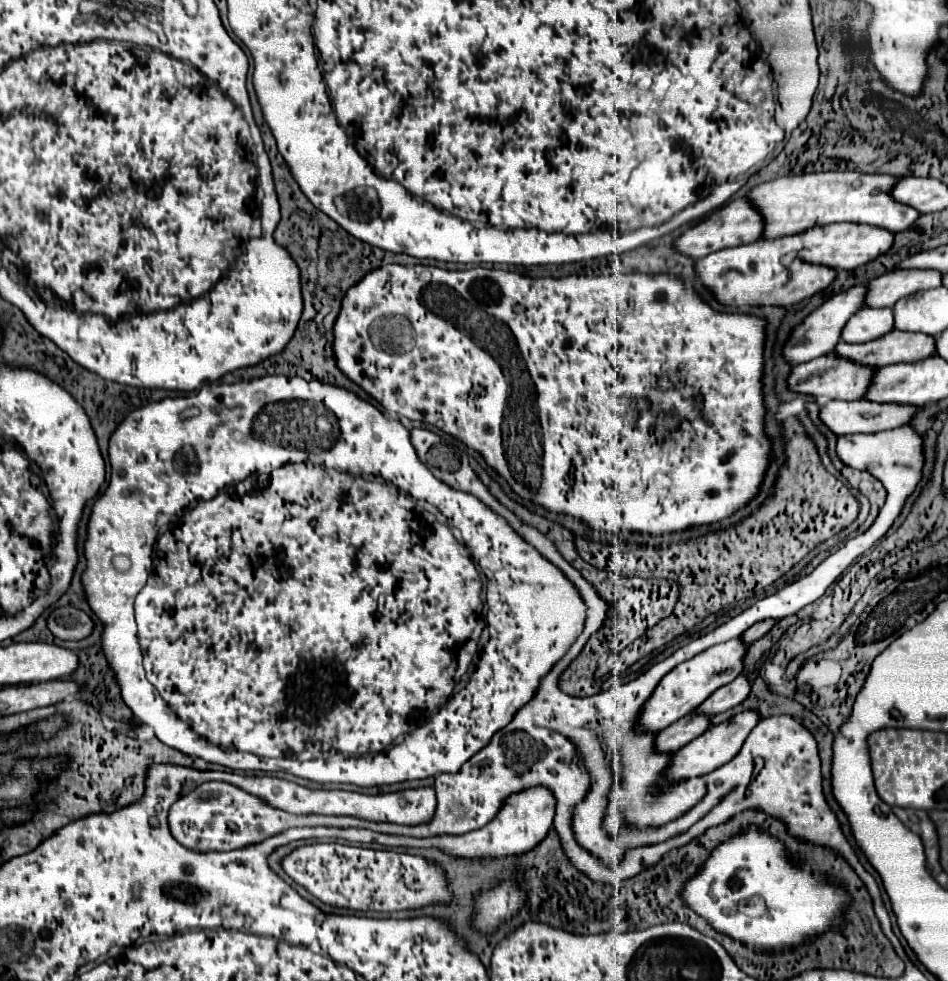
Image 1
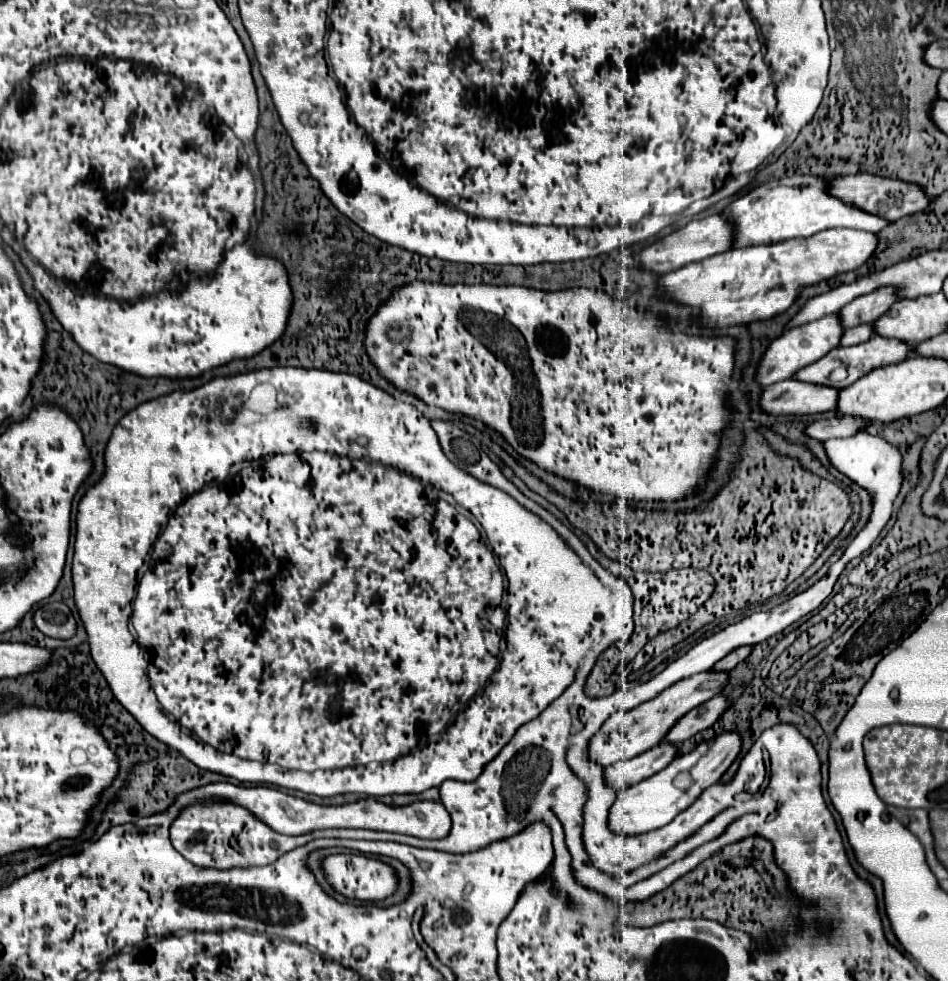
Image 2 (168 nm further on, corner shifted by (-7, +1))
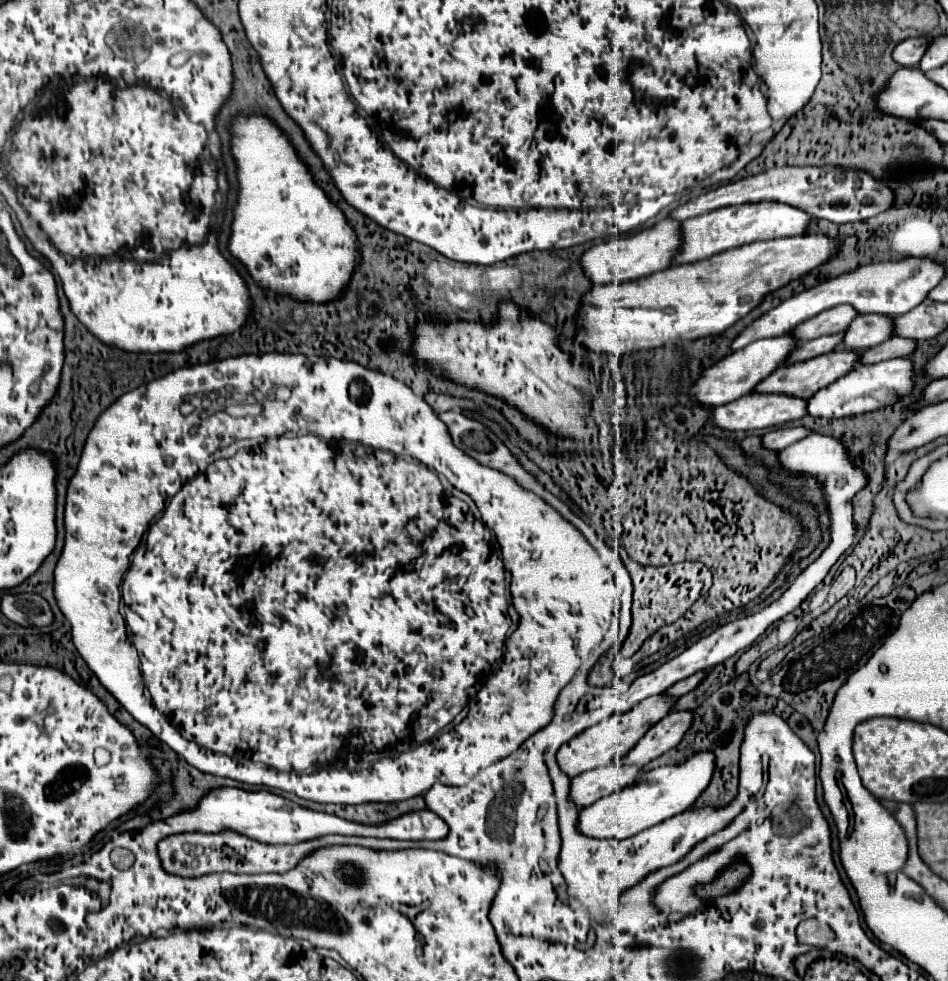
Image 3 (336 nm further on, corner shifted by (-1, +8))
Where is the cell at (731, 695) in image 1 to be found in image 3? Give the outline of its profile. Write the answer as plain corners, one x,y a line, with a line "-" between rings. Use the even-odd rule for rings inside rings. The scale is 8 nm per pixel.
689,710
669,712
653,728
649,728
647,734
637,742
637,746
625,758
617,760
617,764
637,764
643,768
653,758
675,748
675,744
681,742
681,736
689,730
691,722
693,722
693,712

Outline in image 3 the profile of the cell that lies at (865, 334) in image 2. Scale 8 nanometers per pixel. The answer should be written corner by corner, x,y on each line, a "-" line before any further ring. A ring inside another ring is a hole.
845,332
841,334
835,334
835,336
821,336
817,340
809,340
805,344
801,344
797,348
797,352
793,352
789,356
787,362
801,362
801,360
809,360
809,358
815,358
815,356
821,356
821,354
827,354
827,352
833,352
841,346
841,336
845,336

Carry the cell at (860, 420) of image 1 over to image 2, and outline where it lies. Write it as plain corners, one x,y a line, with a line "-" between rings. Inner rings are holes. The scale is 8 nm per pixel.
835,415
831,419
819,419
819,421
807,423
805,435
817,441
827,441
833,437
851,437
865,425
867,425
865,419
847,419
847,417

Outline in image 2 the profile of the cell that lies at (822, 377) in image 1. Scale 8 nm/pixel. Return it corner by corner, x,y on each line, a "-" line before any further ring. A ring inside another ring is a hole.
787,379
765,387
759,399
759,407
763,413
773,417
817,415
835,411
837,395
839,391
831,391
831,387
815,387

